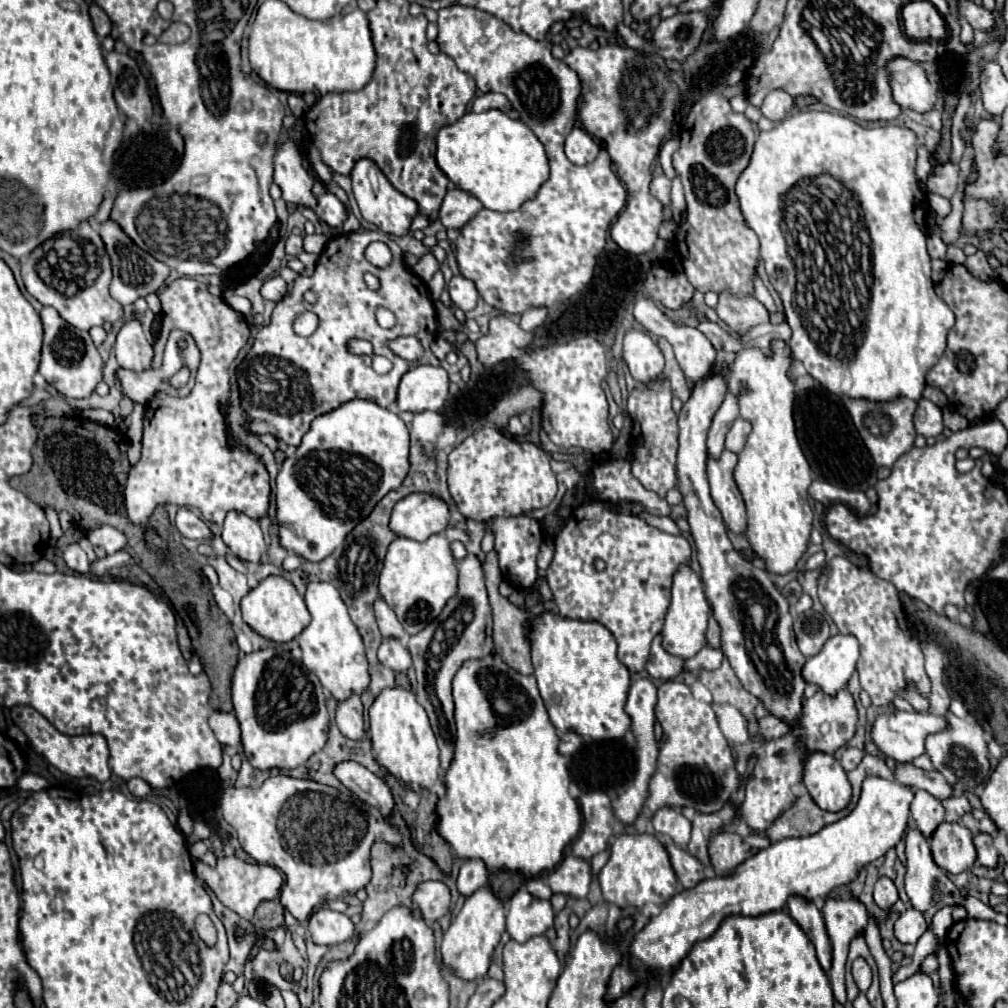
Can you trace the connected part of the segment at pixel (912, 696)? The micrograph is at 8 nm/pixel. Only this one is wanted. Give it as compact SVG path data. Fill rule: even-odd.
M908 690L902 694L902 698L906 698L918 712L924 712L928 708L928 700L924 696L920 696L916 690Z

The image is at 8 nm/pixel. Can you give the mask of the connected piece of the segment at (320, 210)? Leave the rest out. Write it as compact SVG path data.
M324 192L322 196L318 196L316 216L318 216L318 220L326 222L328 226L340 228L344 218L346 218L346 208L332 192Z

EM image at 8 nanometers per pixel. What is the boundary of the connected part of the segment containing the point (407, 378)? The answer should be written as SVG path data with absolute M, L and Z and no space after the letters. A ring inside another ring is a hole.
M418 366L408 370L398 386L398 408L408 412L442 410L450 390L448 372L442 366Z

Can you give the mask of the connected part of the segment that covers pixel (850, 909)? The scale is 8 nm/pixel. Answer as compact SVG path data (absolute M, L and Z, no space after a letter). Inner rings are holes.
M832 898L824 902L822 916L828 928L828 936L832 942L832 956L834 956L832 970L828 972L828 976L834 988L834 998L844 1004L846 1002L844 964L848 956L848 946L860 932L866 930L868 914L864 904L860 904L858 900Z

